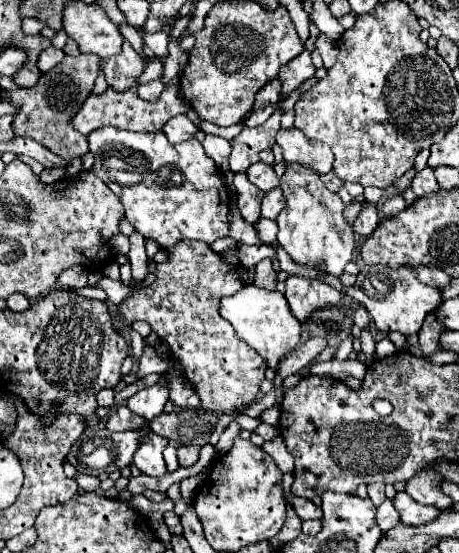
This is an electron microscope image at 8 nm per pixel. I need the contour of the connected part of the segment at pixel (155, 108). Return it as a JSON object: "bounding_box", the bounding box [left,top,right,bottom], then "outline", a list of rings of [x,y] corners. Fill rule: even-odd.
{"bounding_box":[72,82,190,136],"outline":[[[176,82],[168,84],[156,102],[142,100],[134,90],[132,92],[116,92],[108,86],[102,94],[90,94],[84,100],[80,110],[72,118],[72,126],[74,126],[74,130],[78,130],[84,136],[102,126],[116,126],[116,128],[130,130],[130,132],[158,132],[164,128],[164,124],[170,118],[174,118],[178,114],[186,114],[188,110],[190,110],[190,104],[186,106],[186,98],[180,90],[180,84],[176,84]]]}

